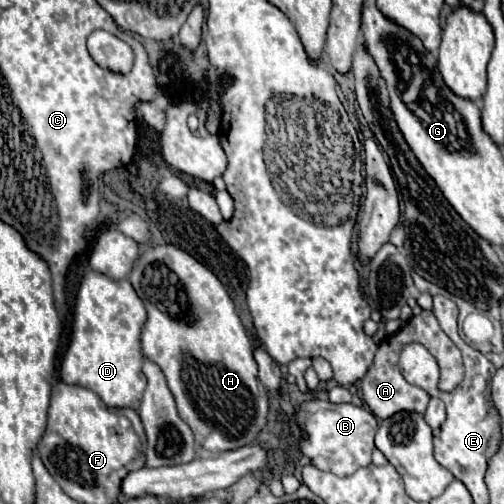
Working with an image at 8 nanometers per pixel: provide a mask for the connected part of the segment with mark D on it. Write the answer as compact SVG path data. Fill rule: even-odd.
M87 271L77 291L73 335L61 361L61 379L93 391L107 407L139 409L147 385L147 377L141 371L141 329L145 321L145 305L127 279L111 281L101 273Z

